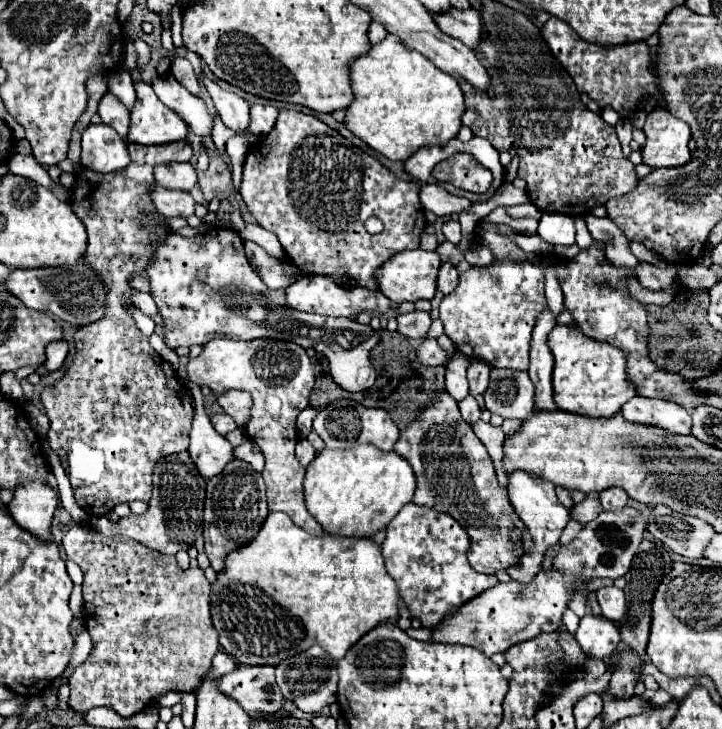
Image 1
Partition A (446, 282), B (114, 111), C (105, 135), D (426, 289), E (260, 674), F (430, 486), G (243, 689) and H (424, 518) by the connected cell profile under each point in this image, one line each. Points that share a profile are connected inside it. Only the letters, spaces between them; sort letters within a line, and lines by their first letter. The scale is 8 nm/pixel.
A
B
C
D
E G
F
H

